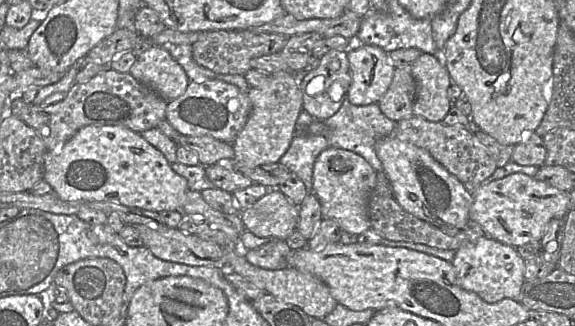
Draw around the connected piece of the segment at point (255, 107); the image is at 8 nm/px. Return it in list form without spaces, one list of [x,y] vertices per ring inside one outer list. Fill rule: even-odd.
[[[278,71],[270,75],[269,80],[260,87],[250,88],[251,101],[249,118],[233,142],[234,158],[226,164],[256,167],[279,163],[297,134],[297,120],[303,111],[303,95],[291,71]]]

